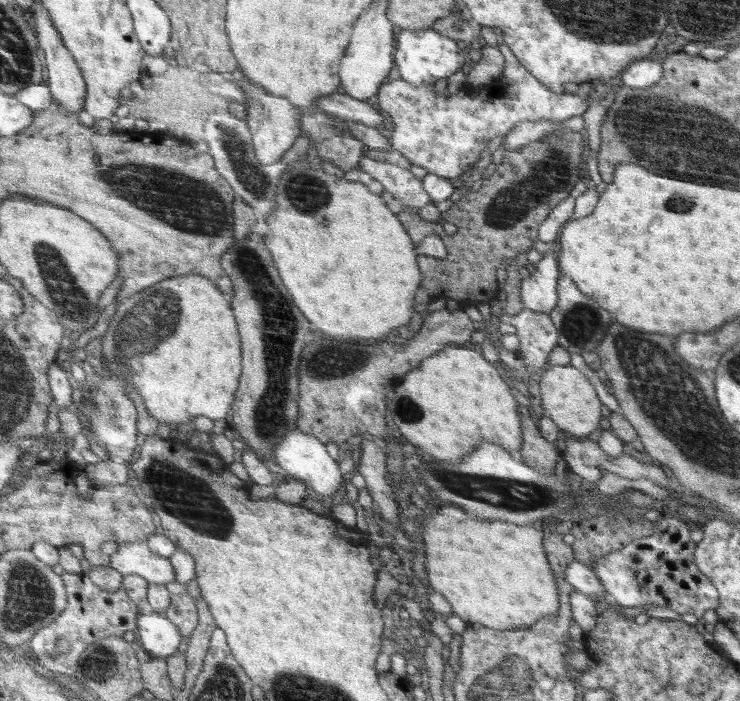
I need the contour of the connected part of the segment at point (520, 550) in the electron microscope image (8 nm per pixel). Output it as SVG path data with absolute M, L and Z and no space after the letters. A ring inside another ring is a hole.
M456 505L442 507L442 510L436 509L434 512L428 510L424 514L424 520L420 520L420 538L422 538L422 542L426 548L425 572L432 595L446 597L446 600L448 600L453 607L453 613L456 616L459 616L462 620L465 620L468 624L480 623L488 628L498 630L512 630L530 627L546 617L557 617L560 610L558 581L556 580L556 575L554 575L552 565L549 564L547 553L545 550L542 550L542 540L544 540L542 532L536 530L536 528L530 524L528 526L516 526L516 524L502 522L502 520L484 520L484 522L476 522L476 520L470 520L462 510L465 509Z

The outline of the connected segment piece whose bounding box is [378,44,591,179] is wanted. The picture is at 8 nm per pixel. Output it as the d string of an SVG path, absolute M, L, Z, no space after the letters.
M506 44L498 46L503 55L505 65L497 79L481 87L469 86L467 83L457 92L447 95L436 93L435 88L424 88L410 84L402 79L396 79L386 83L378 91L378 106L390 116L390 122L394 124L394 130L387 133L391 150L398 150L411 164L425 168L430 174L437 174L445 179L462 177L471 164L480 160L482 150L492 138L504 136L515 124L519 122L538 122L539 120L551 120L552 122L564 122L572 116L580 116L590 106L581 93L574 95L570 93L555 93L546 88L530 73L520 61L514 57Z

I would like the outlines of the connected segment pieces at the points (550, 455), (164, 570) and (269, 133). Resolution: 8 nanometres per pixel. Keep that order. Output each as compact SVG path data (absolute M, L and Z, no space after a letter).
M519 405L518 412L521 412L525 444L516 456L541 473L551 473L558 460L558 450L552 446L551 442L546 442L536 420L533 419L533 415L528 414L528 411L526 406Z
M126 542L118 544L117 551L110 556L110 566L123 574L136 574L144 577L149 583L166 584L176 580L176 571L169 558L158 556L145 542Z
M239 75L235 77L235 81L247 98L246 119L253 135L253 147L256 149L258 162L267 165L276 163L296 142L296 138L301 136L301 116L305 111L294 106L285 96L274 96L249 78Z

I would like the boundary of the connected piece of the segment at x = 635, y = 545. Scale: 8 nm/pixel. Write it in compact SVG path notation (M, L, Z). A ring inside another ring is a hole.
M666 518L655 523L654 534L629 542L621 549L594 559L591 568L600 579L602 586L607 589L610 598L621 606L634 608L636 606L663 606L678 614L693 614L698 618L706 610L716 610L721 606L720 593L712 581L697 567L695 558L692 558L694 544L690 540L690 528L678 518Z

